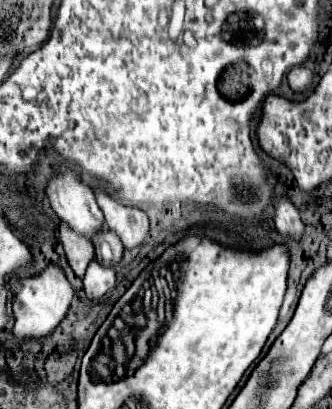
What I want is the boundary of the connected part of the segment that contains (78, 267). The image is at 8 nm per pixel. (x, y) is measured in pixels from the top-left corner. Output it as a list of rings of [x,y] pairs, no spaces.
[[[60,224],[60,240],[64,244],[64,252],[66,252],[68,264],[72,266],[74,274],[78,278],[84,278],[84,270],[88,268],[88,262],[96,258],[92,242],[84,236],[72,234],[72,230],[66,224]]]

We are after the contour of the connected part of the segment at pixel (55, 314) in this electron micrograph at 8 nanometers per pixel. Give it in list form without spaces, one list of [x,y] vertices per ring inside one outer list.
[[[48,264],[42,270],[42,274],[36,278],[12,280],[10,290],[14,292],[12,308],[14,308],[14,318],[16,318],[12,332],[18,340],[48,338],[60,326],[60,322],[66,318],[70,304],[72,304],[72,298],[74,298],[74,290],[72,290],[70,282],[66,280],[60,266],[56,266],[56,264]]]

